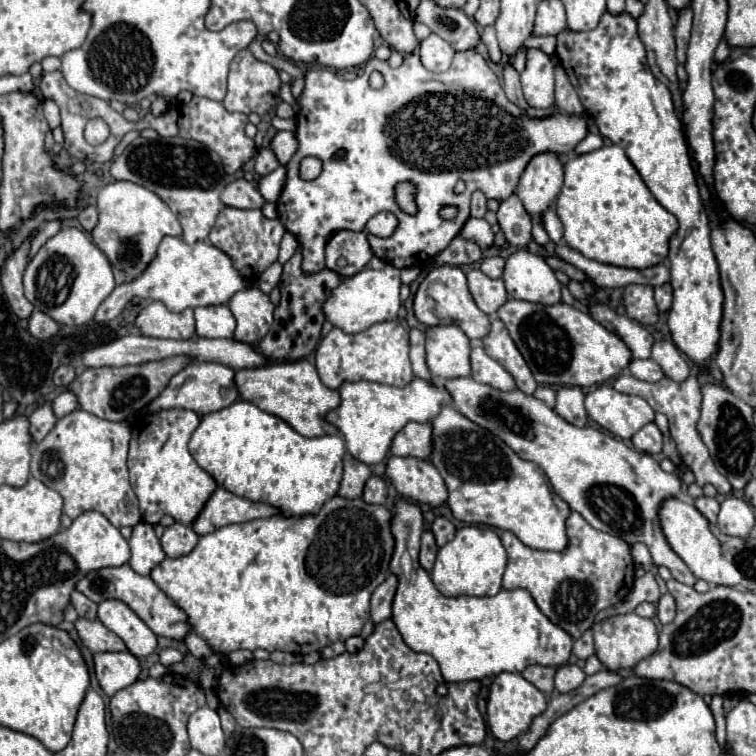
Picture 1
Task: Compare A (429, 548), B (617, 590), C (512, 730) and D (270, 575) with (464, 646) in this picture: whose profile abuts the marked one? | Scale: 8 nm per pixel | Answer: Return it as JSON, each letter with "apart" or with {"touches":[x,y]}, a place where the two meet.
{"A":{"touches":[418,555]},"B":{"touches":[540,609]},"C":{"touches":[507,671]},"D":{"touches":[393,539]}}

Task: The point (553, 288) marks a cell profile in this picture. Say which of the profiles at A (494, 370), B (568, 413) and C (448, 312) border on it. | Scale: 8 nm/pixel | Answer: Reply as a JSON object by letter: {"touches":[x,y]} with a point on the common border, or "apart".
{"A":"apart","B":"apart","C":"apart"}

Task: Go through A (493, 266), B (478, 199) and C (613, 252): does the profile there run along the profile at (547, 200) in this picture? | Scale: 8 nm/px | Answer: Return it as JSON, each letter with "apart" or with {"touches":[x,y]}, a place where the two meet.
{"A":"apart","B":"apart","C":{"touches":[561,186]}}

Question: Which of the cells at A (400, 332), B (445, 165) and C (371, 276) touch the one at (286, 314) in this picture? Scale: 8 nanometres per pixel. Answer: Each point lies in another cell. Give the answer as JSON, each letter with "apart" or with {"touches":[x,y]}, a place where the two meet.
{"A":{"touches":[317,346]},"B":{"touches":[303,268]},"C":{"touches":[328,296]}}

